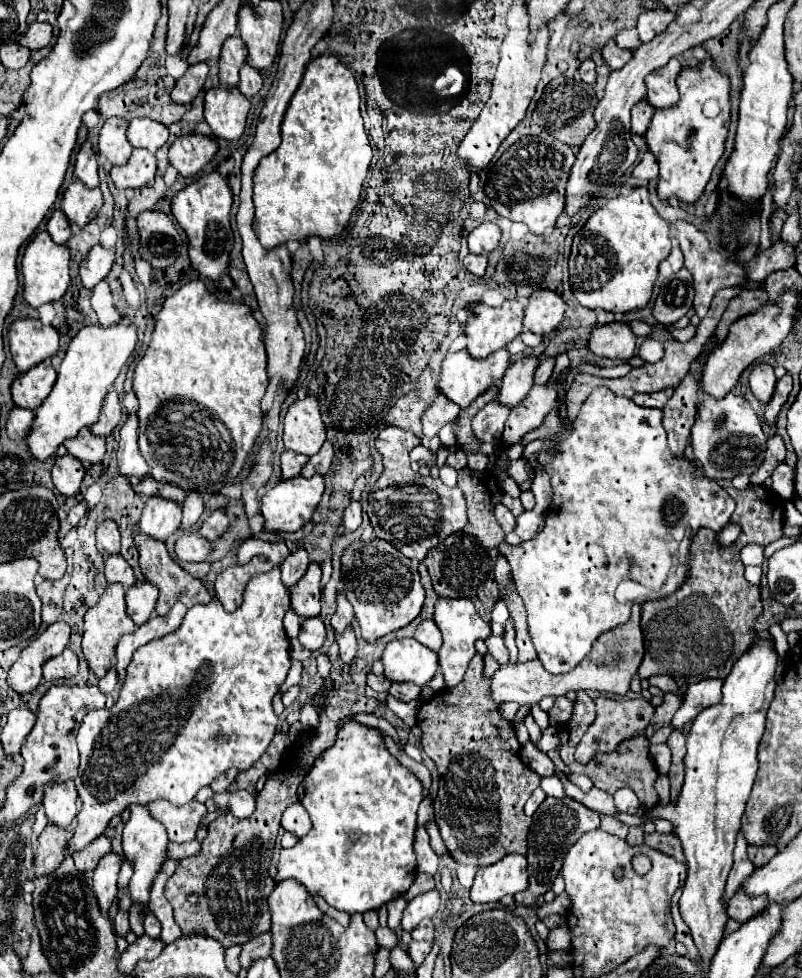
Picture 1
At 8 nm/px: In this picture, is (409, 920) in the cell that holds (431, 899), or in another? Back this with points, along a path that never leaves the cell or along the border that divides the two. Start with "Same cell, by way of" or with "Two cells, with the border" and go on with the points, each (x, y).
Same cell, by way of (413, 919)

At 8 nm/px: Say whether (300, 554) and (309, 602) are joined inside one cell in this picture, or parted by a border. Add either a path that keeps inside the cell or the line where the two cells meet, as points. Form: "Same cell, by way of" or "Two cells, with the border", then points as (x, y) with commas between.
Two cells, with the border (290, 588), (293, 585), (296, 585), (297, 581), (299, 581), (299, 579), (301, 579), (301, 577), (305, 575), (308, 566), (311, 564), (311, 562)

